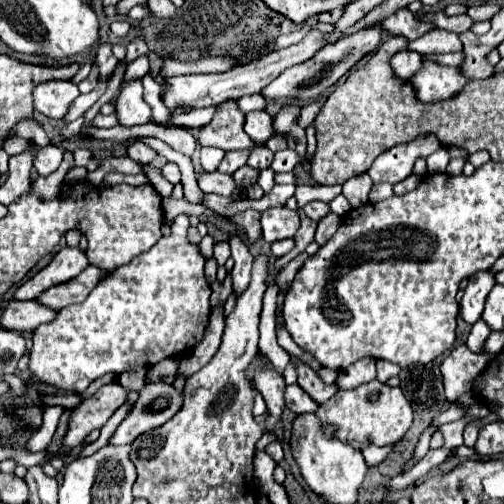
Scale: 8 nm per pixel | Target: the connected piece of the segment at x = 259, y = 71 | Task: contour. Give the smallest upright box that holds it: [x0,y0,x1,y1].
[162,31,340,111]

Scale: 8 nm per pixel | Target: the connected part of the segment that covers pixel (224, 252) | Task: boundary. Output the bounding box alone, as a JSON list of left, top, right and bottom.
[214,241,231,266]

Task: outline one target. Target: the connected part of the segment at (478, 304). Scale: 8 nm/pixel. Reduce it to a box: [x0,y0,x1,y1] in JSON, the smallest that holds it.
[460,271,496,323]

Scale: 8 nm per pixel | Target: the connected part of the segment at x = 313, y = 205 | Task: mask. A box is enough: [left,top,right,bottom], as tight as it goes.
[304,201,330,221]

